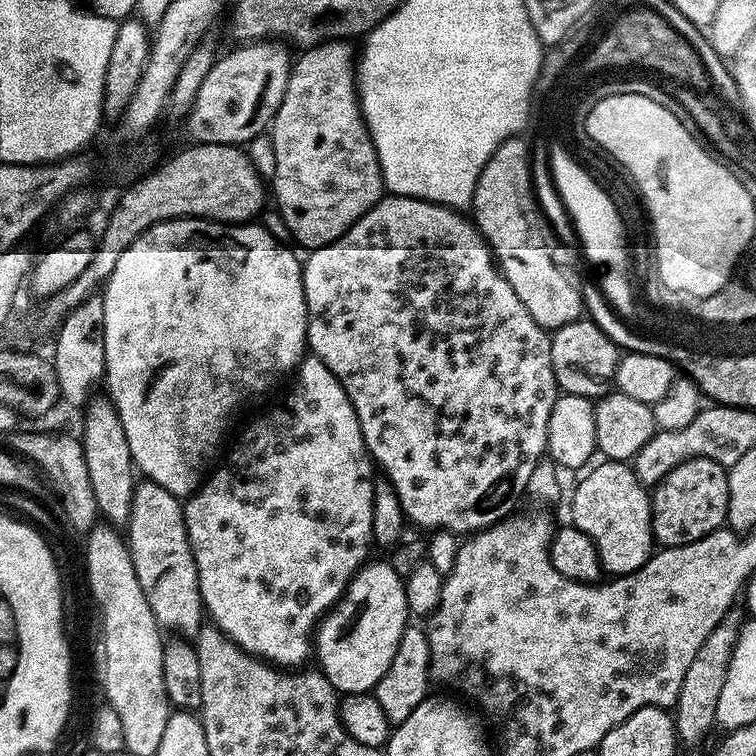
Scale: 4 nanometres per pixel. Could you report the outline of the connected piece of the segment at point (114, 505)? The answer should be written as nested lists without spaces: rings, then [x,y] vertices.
[[[89,399],[83,409],[82,443],[86,454],[86,470],[90,474],[90,487],[94,490],[97,513],[113,526],[124,526],[130,518],[132,495],[138,483],[138,476],[134,471],[130,442],[126,442],[126,430],[122,430],[118,410],[112,405],[111,399],[96,399]]]

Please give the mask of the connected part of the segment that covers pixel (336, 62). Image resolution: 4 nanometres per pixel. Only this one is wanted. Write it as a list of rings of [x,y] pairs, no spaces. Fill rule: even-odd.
[[[330,40],[327,44],[315,44],[312,48],[303,49],[295,57],[292,65],[292,73],[286,82],[286,94],[282,98],[282,106],[278,106],[276,116],[270,125],[272,132],[272,184],[270,180],[270,192],[276,195],[276,204],[280,207],[280,216],[288,227],[288,232],[304,247],[304,250],[321,248],[327,244],[333,244],[339,236],[346,234],[362,214],[370,211],[381,198],[385,191],[384,179],[380,173],[380,163],[374,142],[368,133],[368,127],[364,125],[364,116],[360,113],[360,98],[356,95],[356,61],[353,45],[343,40]]]

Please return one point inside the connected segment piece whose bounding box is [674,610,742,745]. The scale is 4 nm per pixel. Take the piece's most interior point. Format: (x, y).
(695, 708)

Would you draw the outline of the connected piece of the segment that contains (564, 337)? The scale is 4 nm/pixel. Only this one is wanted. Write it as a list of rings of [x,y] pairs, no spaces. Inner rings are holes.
[[[581,318],[551,333],[550,362],[556,387],[569,396],[585,396],[595,401],[608,395],[613,387],[622,352],[619,347],[589,318]]]

